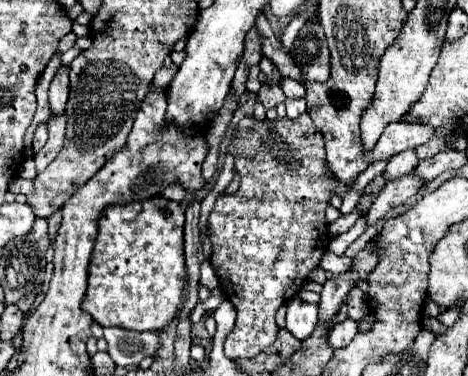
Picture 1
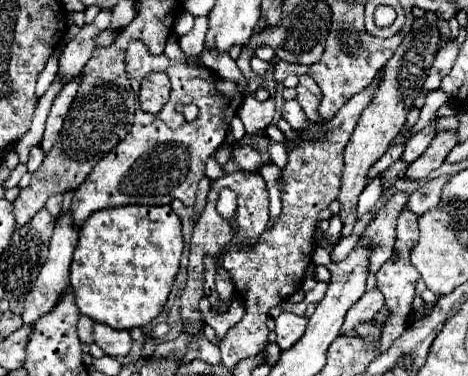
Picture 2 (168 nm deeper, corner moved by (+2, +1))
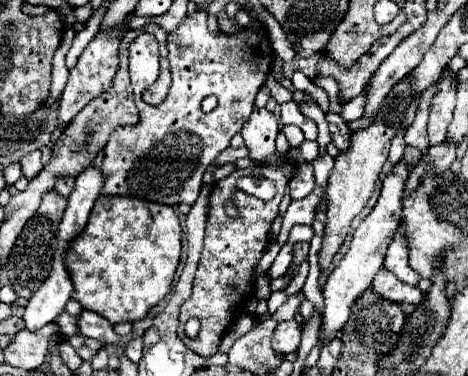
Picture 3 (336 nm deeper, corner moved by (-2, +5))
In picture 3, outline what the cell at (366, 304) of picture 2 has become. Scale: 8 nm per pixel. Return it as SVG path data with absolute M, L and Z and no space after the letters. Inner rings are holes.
M380 269L372 281L372 289L382 295L388 301L396 303L412 303L418 305L422 301L422 291L418 287L410 287L404 281L400 281L394 273L388 269Z

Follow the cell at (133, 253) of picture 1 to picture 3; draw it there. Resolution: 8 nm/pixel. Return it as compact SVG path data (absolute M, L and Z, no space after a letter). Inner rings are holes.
M102 195L80 237L64 253L64 265L68 265L68 275L74 285L72 299L84 309L102 315L112 325L144 319L170 291L180 263L180 237L180 221L172 207L138 197Z

